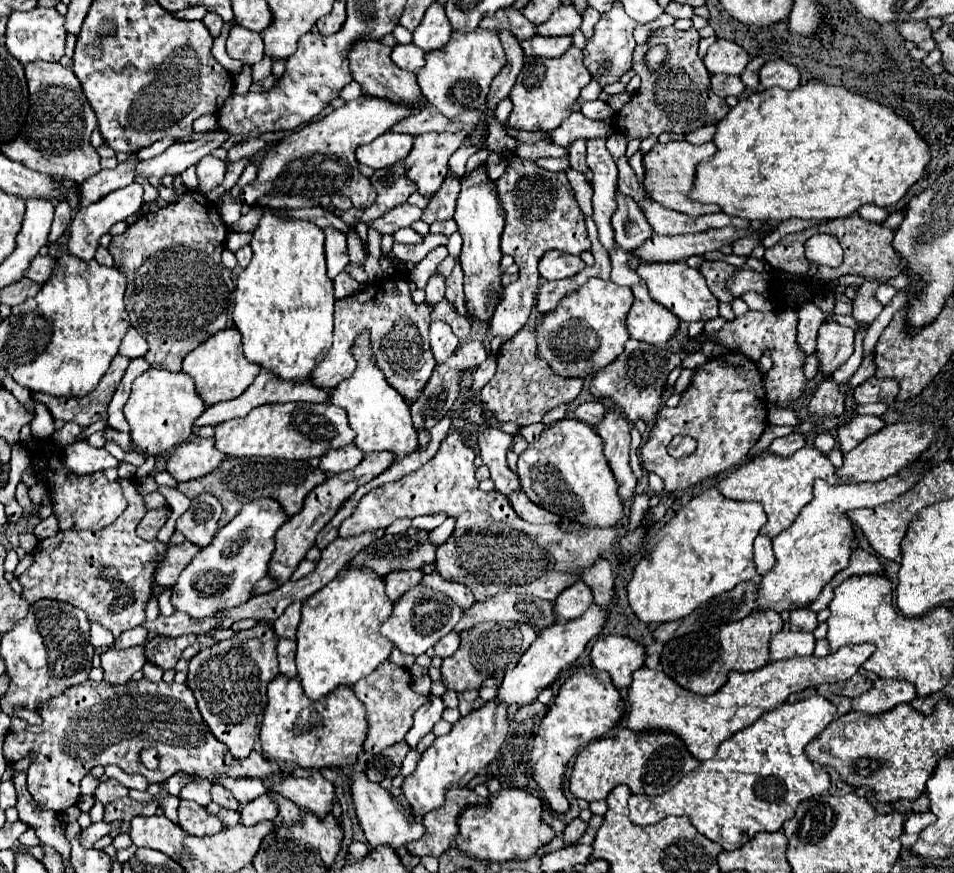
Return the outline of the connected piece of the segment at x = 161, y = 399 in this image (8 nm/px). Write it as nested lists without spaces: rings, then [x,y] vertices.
[[[149,368],[133,382],[131,396],[125,404],[125,418],[131,426],[131,438],[137,450],[161,456],[193,436],[193,424],[203,414],[205,402],[195,392],[193,380],[185,374]]]

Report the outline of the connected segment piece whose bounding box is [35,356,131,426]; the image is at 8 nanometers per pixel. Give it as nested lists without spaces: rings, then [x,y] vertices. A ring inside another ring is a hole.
[[[115,356],[113,364],[109,366],[109,372],[101,378],[101,384],[81,400],[69,400],[69,398],[53,400],[53,396],[41,396],[41,394],[35,394],[35,398],[41,400],[51,414],[55,412],[53,416],[57,420],[65,420],[65,422],[73,420],[79,426],[89,426],[93,422],[105,420],[105,408],[113,398],[113,392],[117,390],[129,362],[131,362],[129,358]]]

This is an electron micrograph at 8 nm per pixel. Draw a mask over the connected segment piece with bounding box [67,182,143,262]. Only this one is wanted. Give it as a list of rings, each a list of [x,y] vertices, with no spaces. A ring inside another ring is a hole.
[[[133,182],[133,184],[129,184],[127,188],[115,190],[115,192],[107,194],[105,198],[101,198],[99,202],[89,204],[87,208],[79,208],[77,214],[75,214],[75,218],[73,218],[73,222],[71,222],[71,238],[69,238],[69,242],[67,242],[69,254],[81,258],[83,262],[89,262],[89,260],[95,256],[97,248],[99,248],[99,238],[101,238],[103,234],[107,234],[109,228],[111,228],[115,222],[133,216],[141,206],[143,206],[143,188],[141,188],[137,182]]]

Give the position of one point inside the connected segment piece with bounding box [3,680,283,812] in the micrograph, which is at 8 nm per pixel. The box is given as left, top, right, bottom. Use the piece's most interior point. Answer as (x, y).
(93, 723)

